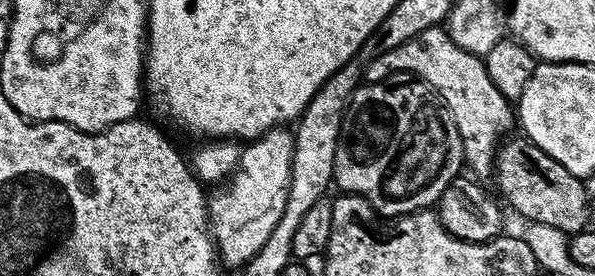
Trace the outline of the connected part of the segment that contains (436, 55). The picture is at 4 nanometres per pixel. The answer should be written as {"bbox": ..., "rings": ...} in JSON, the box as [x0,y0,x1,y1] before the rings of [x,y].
{"bbox":[365,26,517,176],"rings":[[[442,26],[425,29],[425,33],[417,33],[413,41],[405,41],[405,45],[397,45],[397,49],[389,49],[389,53],[381,53],[369,65],[365,79],[367,83],[382,83],[388,78],[390,71],[408,71],[408,76],[422,81],[443,101],[443,106],[453,117],[457,125],[457,133],[463,146],[463,162],[472,176],[491,175],[496,152],[503,143],[507,130],[517,123],[517,111],[512,100],[506,99],[493,85],[489,73],[485,69],[480,56],[461,49],[451,40],[451,34]]]}

